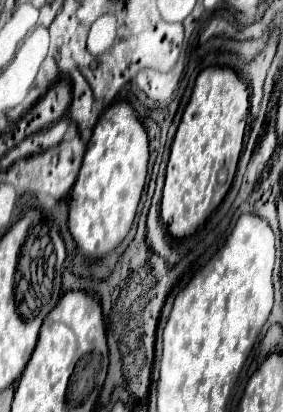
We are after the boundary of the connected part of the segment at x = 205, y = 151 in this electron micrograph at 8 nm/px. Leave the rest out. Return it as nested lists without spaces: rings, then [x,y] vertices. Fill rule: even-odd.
[[[207,67],[197,79],[177,127],[171,155],[167,163],[161,219],[173,237],[191,235],[205,223],[213,209],[213,197],[217,191],[217,173],[221,167],[229,169],[229,181],[225,193],[235,175],[239,153],[243,147],[243,133],[249,113],[249,91],[243,79],[229,67]]]

